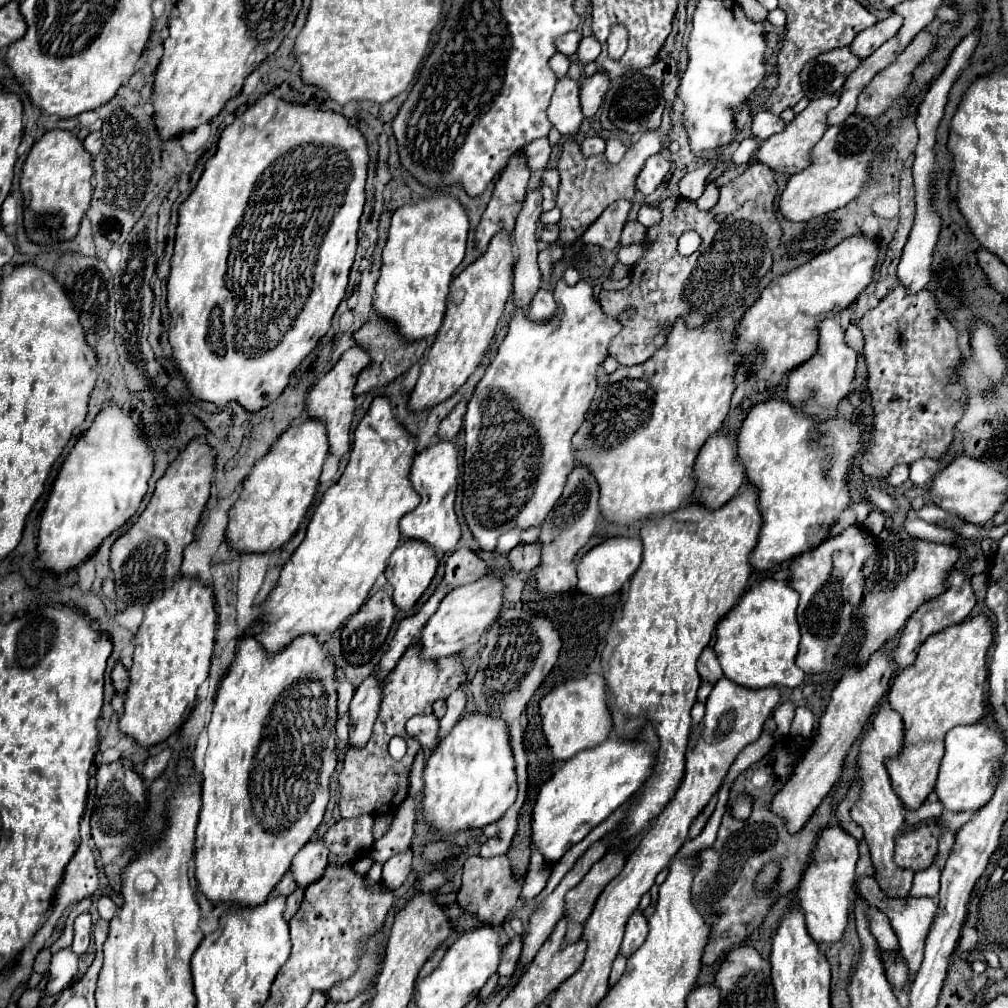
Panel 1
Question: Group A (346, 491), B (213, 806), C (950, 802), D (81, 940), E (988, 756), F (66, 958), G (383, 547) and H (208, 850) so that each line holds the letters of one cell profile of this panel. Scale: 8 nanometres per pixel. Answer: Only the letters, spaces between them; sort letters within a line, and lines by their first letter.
A G
B H
C E
D
F

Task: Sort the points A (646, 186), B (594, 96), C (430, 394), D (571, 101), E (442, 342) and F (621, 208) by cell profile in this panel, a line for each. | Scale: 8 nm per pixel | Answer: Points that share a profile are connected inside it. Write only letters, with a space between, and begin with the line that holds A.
A
B
C E
D
F

